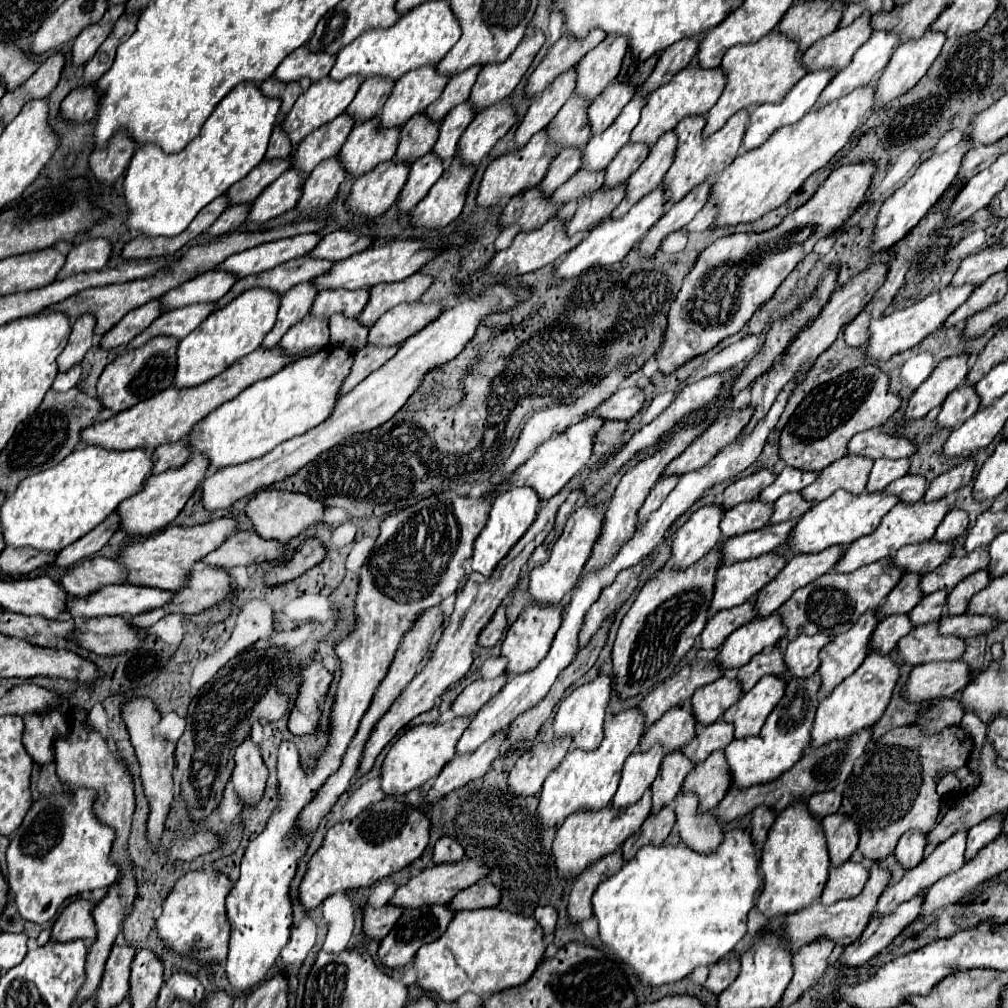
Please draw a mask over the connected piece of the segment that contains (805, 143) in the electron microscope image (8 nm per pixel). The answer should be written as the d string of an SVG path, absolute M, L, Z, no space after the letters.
M873 79L869 85L857 87L849 95L827 103L823 109L809 111L801 121L777 129L761 147L739 155L731 165L727 165L715 179L711 191L711 199L719 205L715 225L721 227L755 221L783 205L811 173L825 167L831 157L847 145L853 131L869 117L875 105L875 85L877 81Z

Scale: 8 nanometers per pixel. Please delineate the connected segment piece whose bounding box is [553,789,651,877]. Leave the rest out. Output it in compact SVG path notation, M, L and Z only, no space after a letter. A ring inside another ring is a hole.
M647 789L637 803L625 809L607 805L597 811L579 809L577 813L569 815L561 825L561 829L557 829L557 835L553 841L553 857L555 857L557 871L565 877L577 877L585 867L589 867L599 857L605 857L615 849L619 849L623 841L643 825L649 813L651 813L651 789Z

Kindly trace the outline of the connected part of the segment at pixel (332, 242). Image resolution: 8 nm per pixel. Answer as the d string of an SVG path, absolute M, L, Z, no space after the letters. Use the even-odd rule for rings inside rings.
M333 231L321 239L321 243L309 253L317 259L329 259L329 261L341 261L355 253L361 253L373 245L373 237L359 235L353 231Z

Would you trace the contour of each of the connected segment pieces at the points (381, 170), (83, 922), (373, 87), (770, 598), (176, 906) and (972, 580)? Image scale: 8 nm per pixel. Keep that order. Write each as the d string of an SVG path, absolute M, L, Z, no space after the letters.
M405 161L379 163L375 169L355 179L347 205L369 219L383 215L397 201L407 181L409 167L411 165Z
M77 897L71 901L59 915L59 919L53 925L51 941L73 941L73 939L95 939L97 927L93 921L93 907L95 901L87 901L83 897Z
M369 77L361 83L355 101L347 107L347 113L355 119L371 119L375 117L385 101L389 99L389 93L393 91L395 81L389 77Z
M833 545L833 549L823 549L821 553L797 553L797 557L789 559L785 569L759 591L755 601L757 615L775 613L793 595L793 591L833 569L843 553L845 547L837 545Z
M215 869L185 873L163 901L163 915L157 921L157 933L167 945L171 945L173 951L181 955L195 955L203 963L225 961L231 931L225 911L225 899L231 889L233 881L229 879L229 875Z
M981 569L981 571L973 573L971 577L965 577L961 583L957 583L957 587L947 597L947 605L945 605L947 615L961 615L961 613L965 613L971 597L977 591L981 591L983 587L987 587L989 581L991 581L989 571Z

